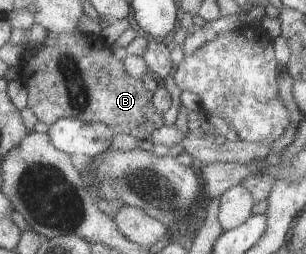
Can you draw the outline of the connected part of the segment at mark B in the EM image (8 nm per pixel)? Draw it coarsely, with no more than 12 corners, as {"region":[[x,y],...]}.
{"region":[[47,35],[21,66],[27,106],[148,140],[154,92],[101,35]]}

